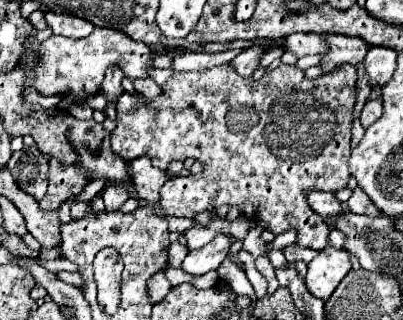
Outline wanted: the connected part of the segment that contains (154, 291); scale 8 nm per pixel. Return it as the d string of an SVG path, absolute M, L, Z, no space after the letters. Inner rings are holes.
M160 271L154 274L147 281L147 288L149 293L149 298L153 301L153 304L161 302L165 296L169 293L172 286L167 280L164 271Z

